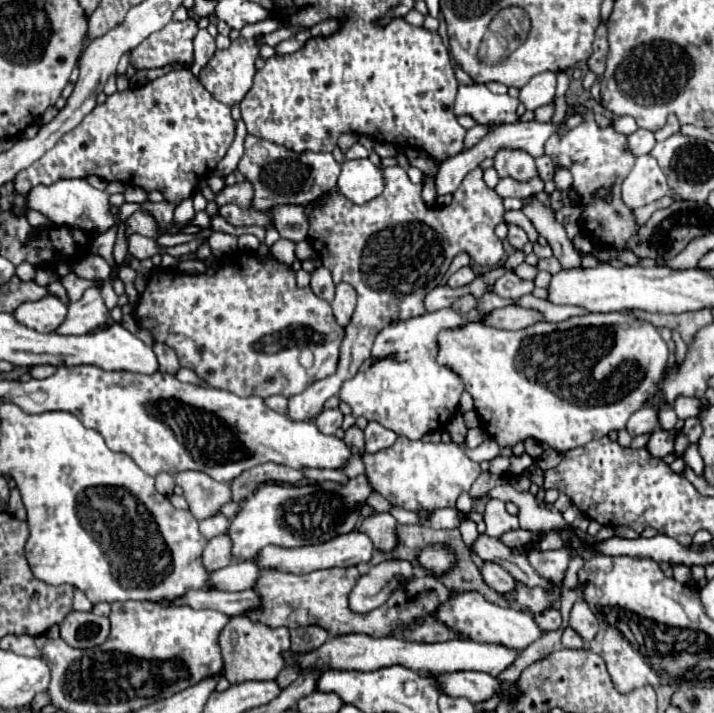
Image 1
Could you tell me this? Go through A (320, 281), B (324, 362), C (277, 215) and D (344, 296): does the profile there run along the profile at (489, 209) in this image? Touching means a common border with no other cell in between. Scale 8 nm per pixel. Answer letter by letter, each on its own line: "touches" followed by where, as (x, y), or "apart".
A: touches (330, 273)
B: touches (326, 376)
C: touches (308, 225)
D: touches (356, 298)

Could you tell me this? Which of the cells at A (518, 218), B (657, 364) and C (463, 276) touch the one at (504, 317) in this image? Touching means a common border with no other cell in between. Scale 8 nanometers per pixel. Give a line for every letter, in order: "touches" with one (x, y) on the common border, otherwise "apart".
A: apart
B: touches (510, 329)
C: apart

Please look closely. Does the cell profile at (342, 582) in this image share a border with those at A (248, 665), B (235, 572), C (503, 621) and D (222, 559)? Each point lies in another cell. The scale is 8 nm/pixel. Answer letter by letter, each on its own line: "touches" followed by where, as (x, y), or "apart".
A: touches (265, 623)
B: touches (258, 577)
C: touches (443, 623)
D: apart

